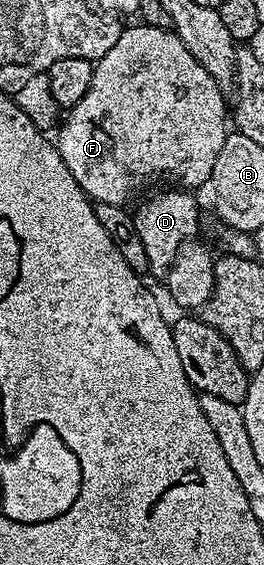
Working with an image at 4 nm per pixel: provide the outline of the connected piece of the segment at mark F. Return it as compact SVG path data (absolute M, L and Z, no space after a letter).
M143 22L137 23L137 25L137 28L125 27L121 31L118 42L114 42L113 48L101 60L95 61L90 78L90 90L86 90L82 102L67 109L62 123L55 133L57 136L54 136L56 149L60 152L62 162L66 162L66 170L70 170L70 174L74 174L74 182L78 182L78 186L82 186L82 190L89 200L96 204L127 205L129 203L127 200L143 184L160 183L160 186L179 186L184 190L197 190L196 188L202 187L203 184L205 187L211 181L214 162L218 159L218 150L222 150L222 142L229 134L229 129L224 128L224 96L220 93L223 91L219 82L196 61L194 54L190 54L190 50L186 50L186 46L176 37L175 32L167 28L152 28Z

